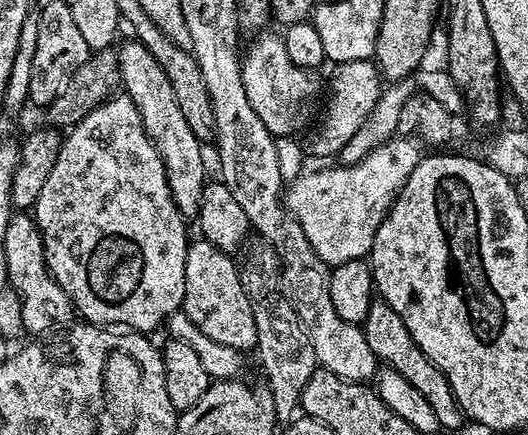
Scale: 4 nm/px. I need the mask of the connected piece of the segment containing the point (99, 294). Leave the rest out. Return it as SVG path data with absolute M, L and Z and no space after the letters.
M114 95L105 101L99 107L95 107L91 110L85 118L83 118L78 125L72 126L64 134L63 144L59 155L55 159L55 167L51 167L51 175L47 175L47 183L43 183L43 191L39 191L36 203L33 204L31 210L32 216L37 222L37 230L41 233L41 242L45 248L45 266L49 268L49 273L54 277L59 283L59 287L68 295L69 301L73 304L74 310L78 314L81 313L86 322L91 325L103 325L106 327L124 327L129 331L136 331L139 333L144 333L146 335L152 334L152 329L157 329L168 322L169 316L173 313L178 312L185 304L185 260L187 259L187 251L191 244L191 237L185 234L185 225L187 225L186 218L182 217L179 207L175 207L175 199L171 199L171 187L167 187L167 175L165 174L165 168L163 167L163 159L159 155L159 151L155 146L153 146L153 140L147 135L147 131L143 127L143 119L139 115L139 111L135 107L135 103L128 95Z

